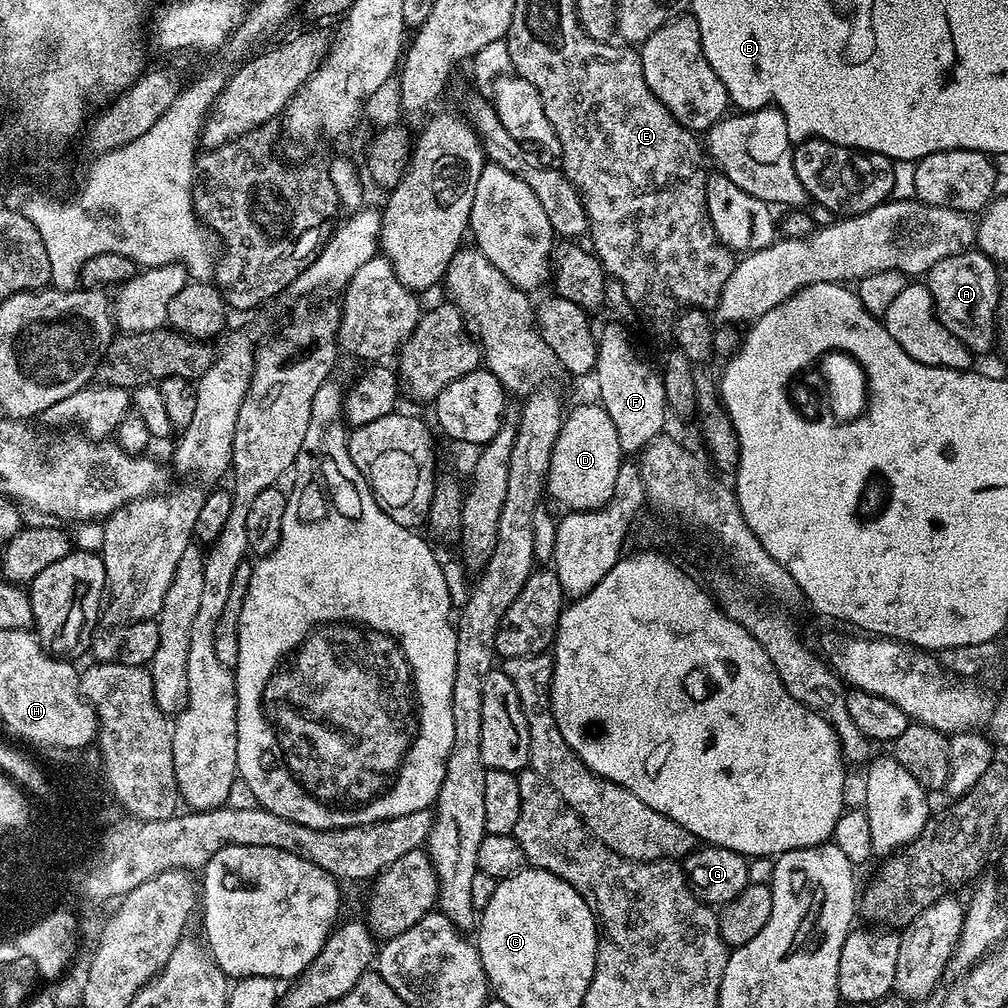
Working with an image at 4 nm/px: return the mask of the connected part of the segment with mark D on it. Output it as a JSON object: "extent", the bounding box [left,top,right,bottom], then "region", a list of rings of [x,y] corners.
{"extent":[545,402,623,511],"region":[[[598,402],[578,404],[567,411],[555,439],[545,489],[569,511],[599,510],[612,499],[623,459],[618,432],[607,410]]]}

